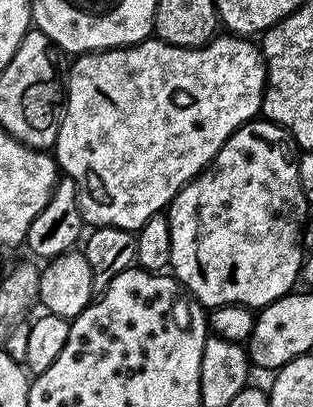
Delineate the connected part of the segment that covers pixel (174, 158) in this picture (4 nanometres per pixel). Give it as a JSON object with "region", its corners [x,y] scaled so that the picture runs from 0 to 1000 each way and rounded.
{"region":[[[738,81],[693,84],[658,111],[642,115],[572,115],[495,91],[457,96],[412,115],[355,115],[335,125],[278,125],[227,147],[217,174],[211,165],[211,241],[198,253],[192,314],[173,364],[173,388],[182,413],[201,428],[220,430],[236,445],[249,474],[256,531],[272,550],[310,558],[374,558],[425,572],[447,565],[486,528],[508,528],[546,499],[553,484],[626,430],[639,428],[674,400],[709,356],[744,332],[776,302],[802,302],[834,280],[843,260],[843,211],[850,179],[843,167],[843,128],[818,115],[802,93],[744,86]]]}

